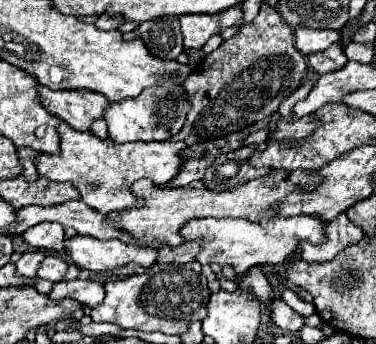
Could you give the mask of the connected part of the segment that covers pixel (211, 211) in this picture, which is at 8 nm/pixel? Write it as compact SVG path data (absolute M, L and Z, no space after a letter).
M271 170L270 173L264 177L254 179L242 187L236 187L232 191L226 191L226 193L214 193L214 191L208 191L204 189L204 185L200 181L194 181L186 187L176 187L176 189L166 189L166 187L160 187L156 183L152 183L150 179L140 179L138 183L132 183L130 191L144 203L142 207L128 207L124 211L114 211L114 213L108 213L106 217L110 219L110 223L114 227L120 227L122 231L130 233L134 239L138 241L162 241L170 247L178 247L182 245L182 237L178 235L180 227L184 223L188 223L190 219L202 219L202 217L242 217L242 219L266 219L266 217L274 217L268 209L272 205L276 205L278 201L282 201L290 191L296 189L296 185L301 187L309 187L310 189L316 189L320 183L320 177L316 173L306 170Z

